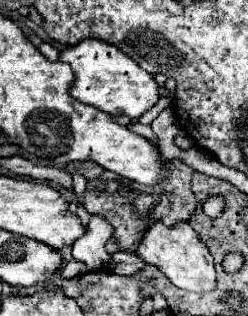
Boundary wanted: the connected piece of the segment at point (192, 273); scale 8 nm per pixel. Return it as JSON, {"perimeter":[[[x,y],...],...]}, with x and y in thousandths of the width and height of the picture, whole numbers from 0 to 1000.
{"perimeter":[[[629,696],[597,728],[573,741],[548,797],[581,829],[637,842],[702,905],[766,918],[766,924],[855,924],[871,911],[871,854],[855,804],[782,741],[758,703],[710,703],[702,715],[669,715],[653,696]]]}

